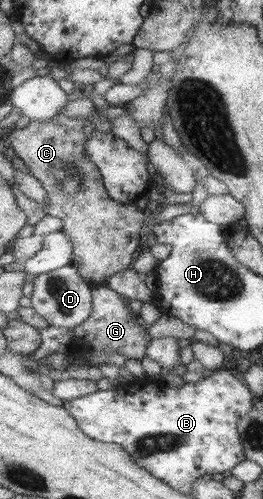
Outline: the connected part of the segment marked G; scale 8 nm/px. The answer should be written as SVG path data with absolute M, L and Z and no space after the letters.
M107 284L95 285L93 290L93 309L92 316L89 317L84 324L74 328L72 345L70 351L67 351L74 359L87 361L92 355L104 355L104 353L120 353L127 359L142 360L148 356L148 347L152 343L152 337L148 332L147 327L139 325L135 320L137 315L131 311L128 301L114 289L111 289Z

